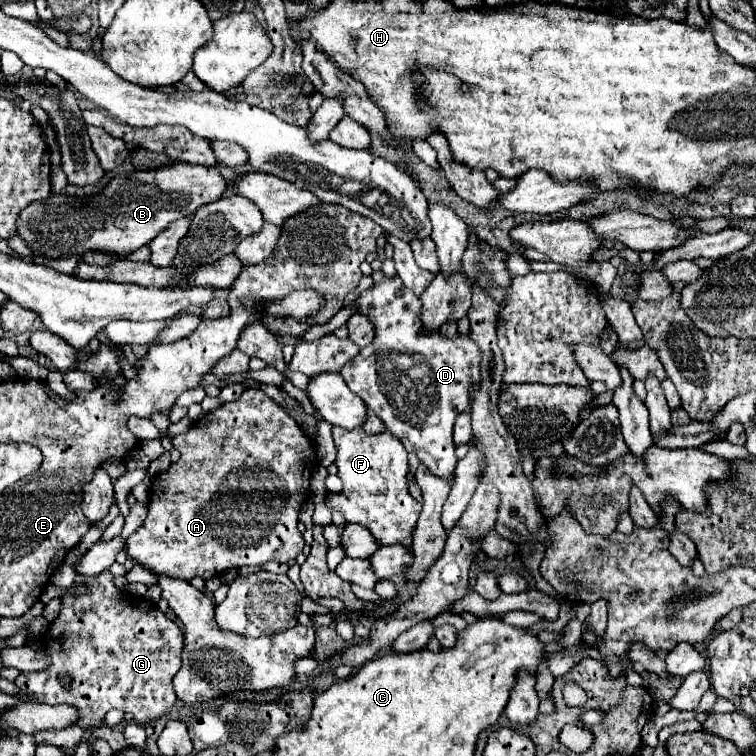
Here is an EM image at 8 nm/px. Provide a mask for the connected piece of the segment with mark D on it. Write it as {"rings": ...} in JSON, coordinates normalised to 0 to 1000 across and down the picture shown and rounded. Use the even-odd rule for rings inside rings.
{"rings":[[[505,369],[487,385],[481,385],[474,396],[474,411],[481,411],[495,433],[497,446],[495,451],[481,459],[466,478],[460,478],[450,496],[455,499],[458,509],[471,520],[487,541],[492,541],[511,562],[513,570],[519,570],[529,583],[534,586],[537,597],[545,597],[553,602],[553,607],[579,631],[601,636],[601,620],[603,620],[603,602],[601,602],[601,583],[598,583],[598,565],[603,552],[611,544],[622,541],[624,517],[635,509],[635,462],[622,448],[622,443],[601,443],[595,448],[577,440],[561,440],[556,414],[558,414],[558,398],[537,380],[532,380],[529,369]]]}

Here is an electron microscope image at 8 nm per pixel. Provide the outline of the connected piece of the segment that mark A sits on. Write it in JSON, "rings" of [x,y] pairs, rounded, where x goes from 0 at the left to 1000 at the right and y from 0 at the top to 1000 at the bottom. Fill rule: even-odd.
{"rings":[[[323,515],[317,528],[307,530],[307,533],[296,533],[294,538],[288,538],[288,541],[278,544],[275,549],[270,549],[267,554],[262,554],[251,565],[249,573],[233,575],[228,581],[228,589],[238,597],[238,607],[233,612],[228,612],[220,626],[212,626],[201,639],[198,663],[196,663],[196,681],[193,681],[188,697],[177,708],[172,708],[169,716],[167,716],[169,734],[175,734],[175,739],[180,739],[185,747],[190,747],[193,753],[198,753],[206,761],[225,761],[230,766],[251,769],[257,763],[280,766],[280,763],[286,763],[294,755],[302,755],[307,750],[347,747],[347,745],[354,745],[354,742],[381,745],[381,742],[392,739],[399,731],[402,710],[399,710],[399,705],[394,705],[394,676],[410,655],[410,631],[413,631],[415,618],[421,615],[418,594],[415,594],[415,586],[399,575],[394,560],[373,538],[365,538],[362,528],[352,525],[341,515]]]}

